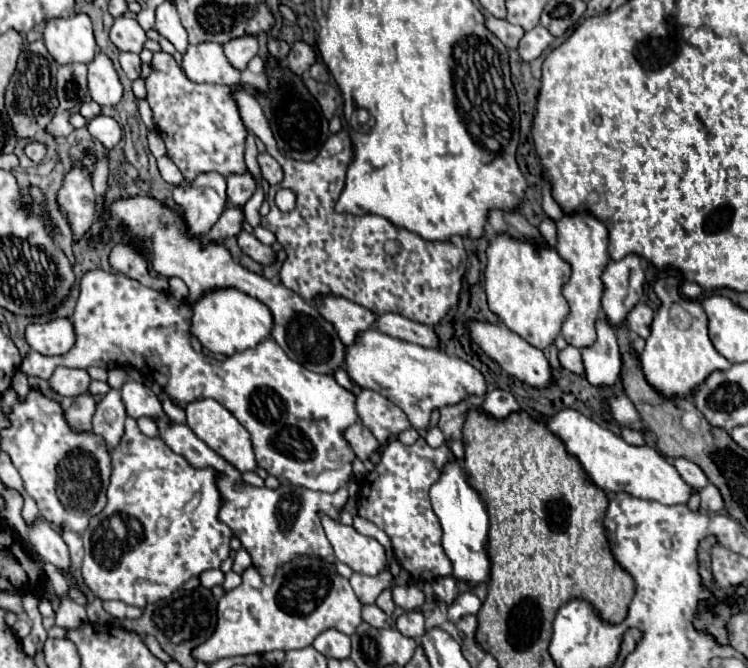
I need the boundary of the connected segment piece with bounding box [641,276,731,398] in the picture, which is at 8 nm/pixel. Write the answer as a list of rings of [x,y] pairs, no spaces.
[[[675,276],[659,278],[653,286],[657,298],[661,300],[655,318],[651,322],[651,336],[641,354],[641,366],[647,382],[655,386],[663,396],[691,396],[691,390],[701,384],[713,370],[727,370],[731,362],[723,358],[711,338],[709,338],[709,320],[699,302],[685,300]]]

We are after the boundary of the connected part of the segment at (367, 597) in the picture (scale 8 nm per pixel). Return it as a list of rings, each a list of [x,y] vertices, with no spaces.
[[[385,568],[383,572],[379,572],[377,576],[367,576],[367,574],[361,574],[361,572],[355,572],[355,574],[351,576],[351,586],[353,586],[357,598],[359,598],[363,604],[375,602],[377,596],[379,596],[383,590],[387,590],[387,588],[393,586],[391,582],[395,582],[395,576],[393,576],[387,568]]]

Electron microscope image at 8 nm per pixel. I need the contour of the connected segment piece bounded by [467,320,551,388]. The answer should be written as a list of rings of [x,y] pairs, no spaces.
[[[469,320],[467,322],[467,330],[471,340],[489,356],[493,358],[507,374],[519,378],[521,382],[533,386],[533,388],[547,388],[549,380],[551,380],[551,366],[545,358],[545,354],[531,346],[529,342],[525,342],[519,334],[511,332],[507,326],[501,324],[491,324],[491,322],[479,322],[479,320]]]

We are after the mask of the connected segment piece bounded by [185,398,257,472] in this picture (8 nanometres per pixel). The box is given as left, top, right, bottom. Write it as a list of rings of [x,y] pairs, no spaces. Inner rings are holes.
[[[203,398],[203,400],[195,400],[187,404],[187,426],[197,434],[197,438],[201,438],[211,450],[215,450],[221,458],[225,458],[231,466],[235,466],[239,472],[247,472],[247,470],[255,470],[257,462],[253,456],[253,446],[251,446],[251,438],[249,432],[239,424],[239,420],[225,408],[221,406],[217,400],[213,398]]]

